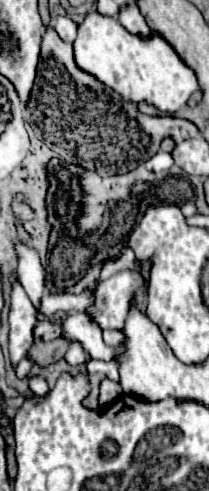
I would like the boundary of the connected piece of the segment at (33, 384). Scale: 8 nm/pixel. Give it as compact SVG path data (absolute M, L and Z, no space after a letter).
M30 375L28 377L28 389L34 393L34 395L44 395L48 391L48 383L42 375Z

